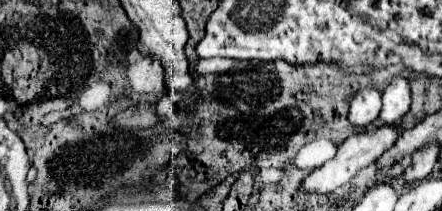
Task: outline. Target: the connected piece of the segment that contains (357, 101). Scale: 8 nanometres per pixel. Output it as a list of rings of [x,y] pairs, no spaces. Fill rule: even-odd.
[[[365,86],[351,100],[349,120],[351,124],[365,128],[379,116],[379,112],[381,112],[381,92],[375,86]]]

